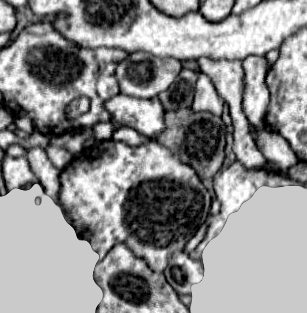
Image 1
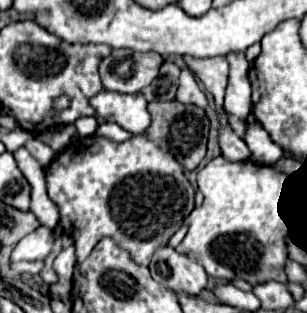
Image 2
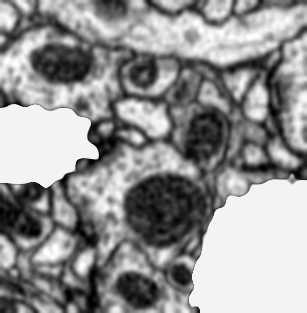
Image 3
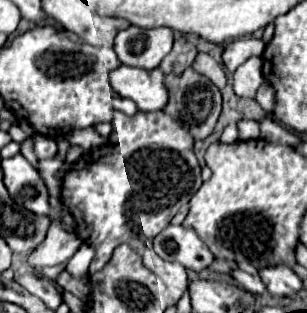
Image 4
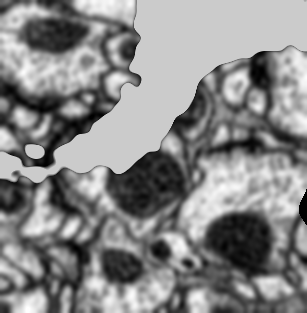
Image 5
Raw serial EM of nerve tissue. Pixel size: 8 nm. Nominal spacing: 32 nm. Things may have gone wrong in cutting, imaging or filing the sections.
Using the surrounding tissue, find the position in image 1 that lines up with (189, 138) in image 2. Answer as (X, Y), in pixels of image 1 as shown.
(207, 144)

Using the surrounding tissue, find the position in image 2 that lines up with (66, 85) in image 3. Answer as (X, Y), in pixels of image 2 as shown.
(47, 81)

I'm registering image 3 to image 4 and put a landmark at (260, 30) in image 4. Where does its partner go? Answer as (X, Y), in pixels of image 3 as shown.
(267, 57)

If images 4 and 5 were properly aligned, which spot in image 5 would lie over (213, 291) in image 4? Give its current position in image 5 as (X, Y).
(202, 296)

